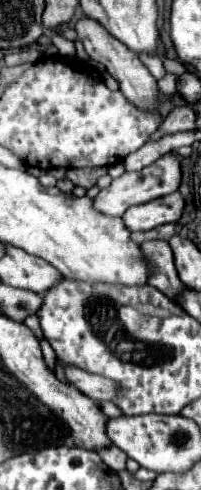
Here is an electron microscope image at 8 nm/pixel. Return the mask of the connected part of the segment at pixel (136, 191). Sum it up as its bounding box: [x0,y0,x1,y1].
[93,155,181,217]

